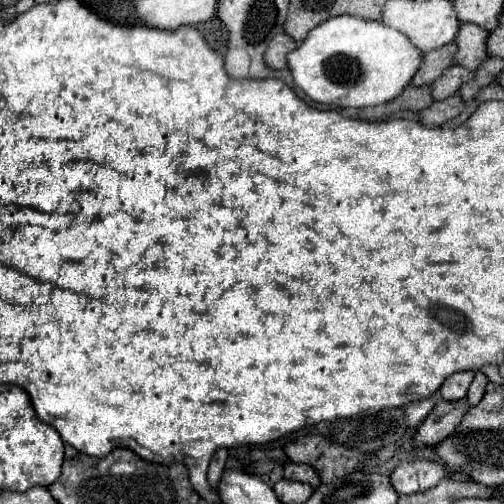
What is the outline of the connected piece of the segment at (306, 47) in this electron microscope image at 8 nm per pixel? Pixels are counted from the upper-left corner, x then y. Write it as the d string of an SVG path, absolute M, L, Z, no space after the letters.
M335 16L313 28L307 40L287 54L287 66L293 82L311 100L333 108L365 108L397 98L419 70L421 58L423 52L395 28L377 20Z

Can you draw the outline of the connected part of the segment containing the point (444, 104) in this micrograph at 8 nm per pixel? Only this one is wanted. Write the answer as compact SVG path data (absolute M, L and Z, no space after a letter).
M451 96L447 100L441 102L433 102L431 106L427 106L423 112L419 112L419 122L425 126L441 126L443 122L451 120L453 116L457 116L463 110L463 100L459 100L459 96Z

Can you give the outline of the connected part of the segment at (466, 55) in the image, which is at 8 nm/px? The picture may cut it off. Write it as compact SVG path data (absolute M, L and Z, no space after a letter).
M461 24L457 36L455 36L455 64L463 68L475 70L483 60L487 60L485 54L485 38L487 30L475 26L475 24Z

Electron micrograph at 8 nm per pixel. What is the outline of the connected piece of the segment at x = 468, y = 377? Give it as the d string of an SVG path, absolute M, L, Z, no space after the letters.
M457 372L447 378L447 382L441 386L441 396L443 400L461 400L467 394L467 388L473 380L473 372Z

